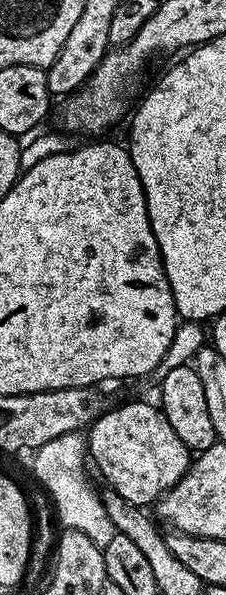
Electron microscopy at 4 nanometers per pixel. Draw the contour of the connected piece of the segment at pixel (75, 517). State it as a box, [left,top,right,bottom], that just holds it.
[33,433,116,546]

